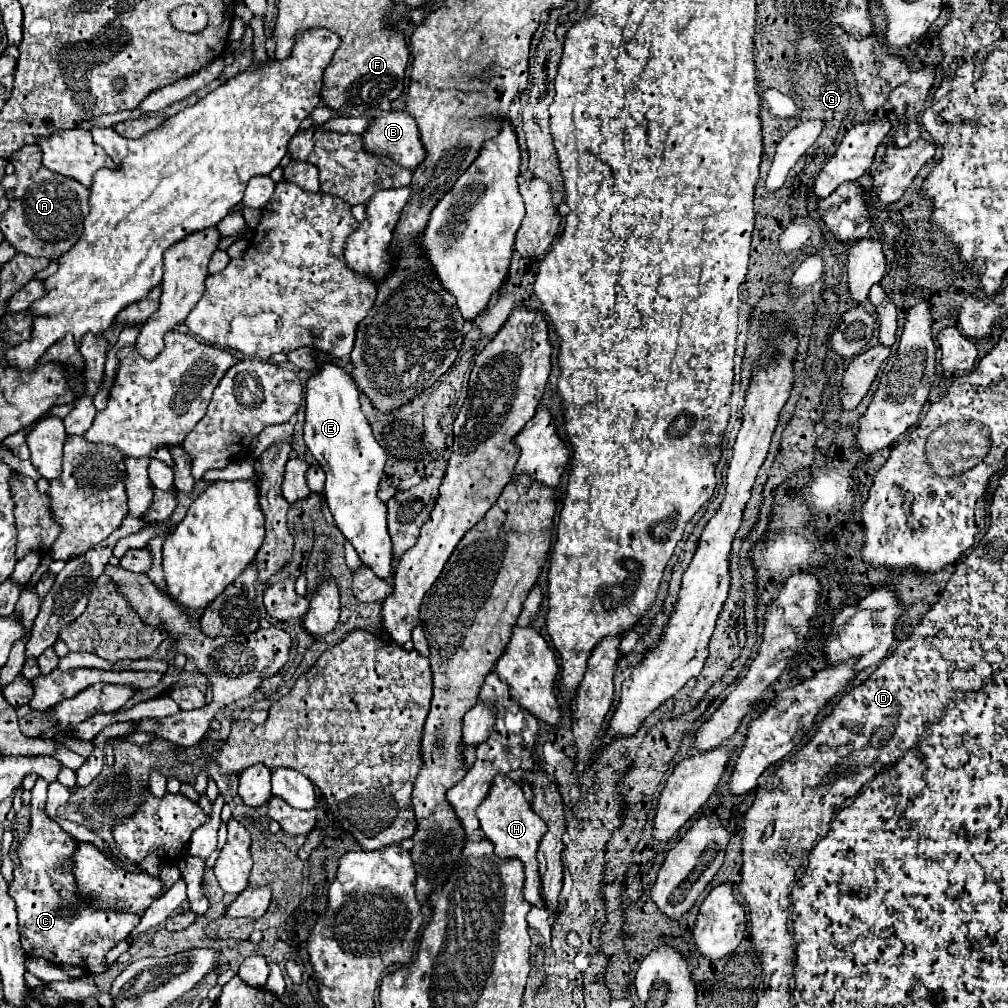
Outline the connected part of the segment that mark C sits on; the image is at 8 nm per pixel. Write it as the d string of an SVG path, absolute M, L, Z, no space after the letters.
M38 778L32 788L32 830L18 846L20 868L14 870L14 880L10 882L10 896L18 910L20 942L28 956L46 958L54 964L80 966L92 974L100 974L108 968L104 964L104 954L130 936L138 926L140 916L120 914L114 910L92 910L88 904L78 900L78 890L74 888L74 876L70 874L68 862L74 852L74 840L46 814L46 788L48 782L42 778Z

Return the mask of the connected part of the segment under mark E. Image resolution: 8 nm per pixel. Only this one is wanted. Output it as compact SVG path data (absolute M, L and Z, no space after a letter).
M314 348L318 372L306 382L304 442L326 472L324 494L336 526L352 542L362 562L380 578L390 578L392 542L386 528L386 504L376 496L382 478L386 452L376 442L372 428L360 408L360 396L350 374L338 364L324 360Z

